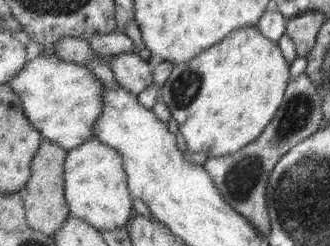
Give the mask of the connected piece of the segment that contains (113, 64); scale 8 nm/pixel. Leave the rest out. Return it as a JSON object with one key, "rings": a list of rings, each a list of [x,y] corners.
{"rings":[[[133,51],[117,54],[111,58],[109,66],[114,72],[118,84],[128,92],[139,95],[145,88],[153,85],[153,70],[146,56]]]}

